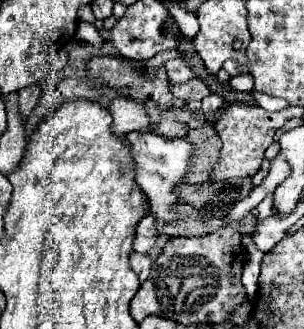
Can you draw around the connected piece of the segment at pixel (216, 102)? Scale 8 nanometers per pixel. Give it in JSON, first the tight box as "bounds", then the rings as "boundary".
{"bounds":[202,95,222,113],"boundary":[[[208,95],[208,97],[204,97],[202,99],[202,111],[204,113],[212,113],[212,111],[216,111],[216,109],[220,109],[220,105],[222,105],[222,97],[220,95]]]}

